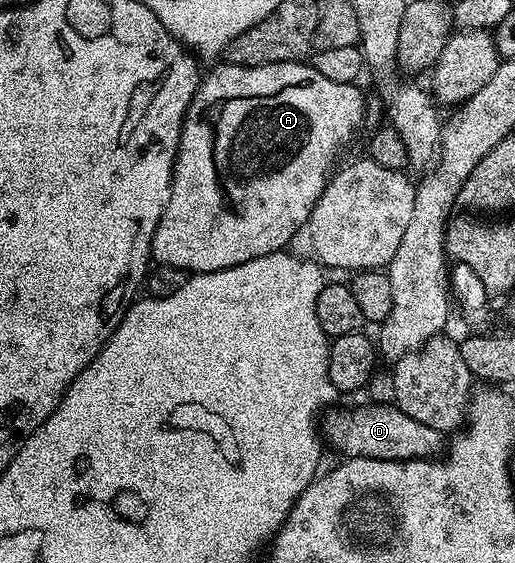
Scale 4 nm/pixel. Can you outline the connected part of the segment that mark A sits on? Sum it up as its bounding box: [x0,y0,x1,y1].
[151,62,367,274]

